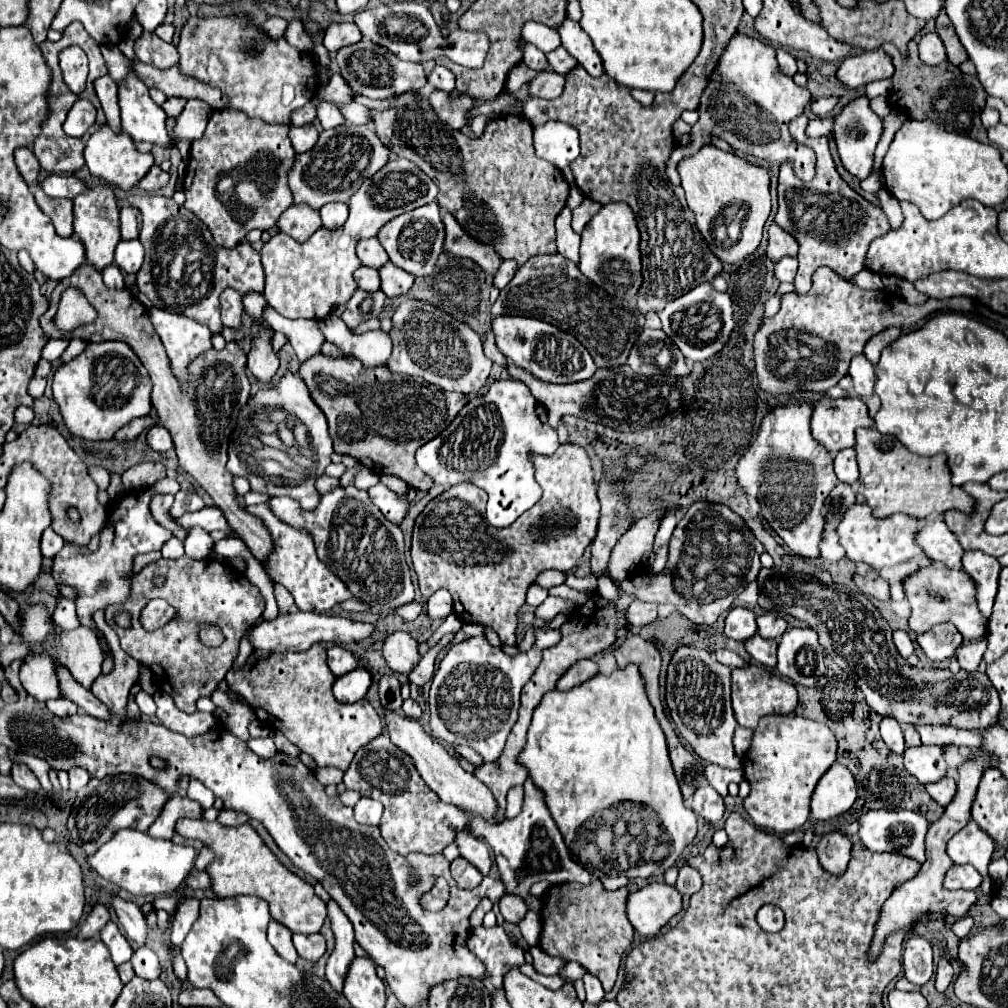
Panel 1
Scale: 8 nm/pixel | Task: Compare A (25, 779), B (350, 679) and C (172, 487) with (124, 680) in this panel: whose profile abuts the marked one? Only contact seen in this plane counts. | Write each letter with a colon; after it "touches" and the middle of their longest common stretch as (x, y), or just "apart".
A: apart
B: apart
C: touches (93, 619)

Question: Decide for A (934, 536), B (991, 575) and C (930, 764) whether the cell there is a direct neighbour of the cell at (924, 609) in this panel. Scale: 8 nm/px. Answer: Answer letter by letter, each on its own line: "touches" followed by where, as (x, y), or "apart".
A: touches (946, 566)
B: touches (975, 592)
C: apart

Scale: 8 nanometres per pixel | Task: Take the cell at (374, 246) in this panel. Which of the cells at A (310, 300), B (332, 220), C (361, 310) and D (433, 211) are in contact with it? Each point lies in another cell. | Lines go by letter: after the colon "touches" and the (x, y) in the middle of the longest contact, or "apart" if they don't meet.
A: touches (356, 246)
B: apart
C: apart
D: touches (383, 247)

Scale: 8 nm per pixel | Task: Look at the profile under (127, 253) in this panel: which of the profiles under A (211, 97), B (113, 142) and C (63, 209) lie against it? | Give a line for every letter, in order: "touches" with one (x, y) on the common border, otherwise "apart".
A: apart
B: apart
C: apart

